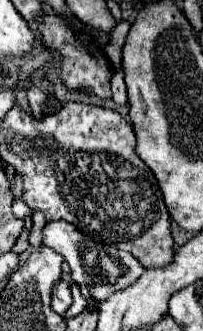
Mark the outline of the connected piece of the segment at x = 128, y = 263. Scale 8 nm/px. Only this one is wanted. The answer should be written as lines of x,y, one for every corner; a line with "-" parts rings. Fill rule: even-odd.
47,221
43,227
43,245
55,249
71,267
71,279
77,285
85,285
93,299
103,301
113,293
113,289
125,289
125,285
131,285
141,277
141,263
127,251
113,249
109,245
95,243
91,237
85,237
75,225
67,221

